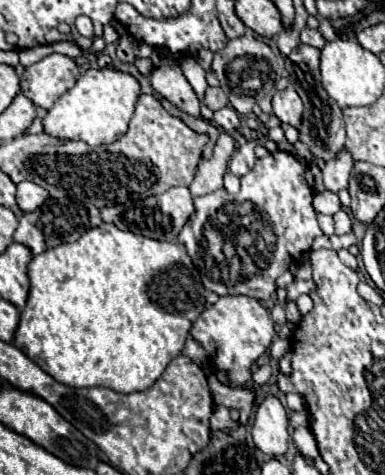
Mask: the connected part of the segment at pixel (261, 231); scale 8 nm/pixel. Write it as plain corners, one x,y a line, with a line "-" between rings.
273,152
267,158
259,158
255,168
241,178
239,194
231,196
225,188
207,196
195,198
197,212
179,232
179,240
185,244
187,254
201,272
203,286
219,296
245,294
257,300
269,300
277,290
277,278
297,262
303,252
311,248
315,236
321,236
317,214
311,206
313,192
303,180
305,166
287,152

